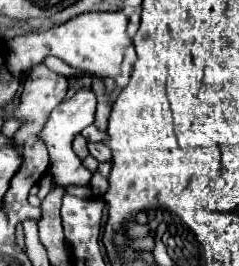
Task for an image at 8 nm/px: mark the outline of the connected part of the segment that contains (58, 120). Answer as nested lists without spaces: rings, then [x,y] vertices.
[[[79,88],[69,100],[61,102],[61,106],[57,106],[53,110],[53,114],[49,116],[49,122],[45,124],[45,130],[41,132],[41,138],[45,138],[47,150],[50,156],[49,172],[53,175],[55,186],[67,188],[71,184],[89,184],[91,180],[91,170],[87,170],[81,160],[75,156],[71,142],[75,138],[75,134],[79,134],[85,126],[93,124],[95,118],[95,108],[97,108],[97,98],[95,92],[89,88]]]

